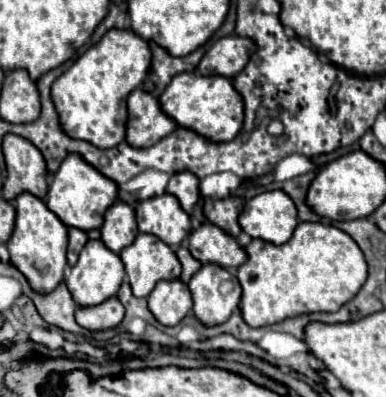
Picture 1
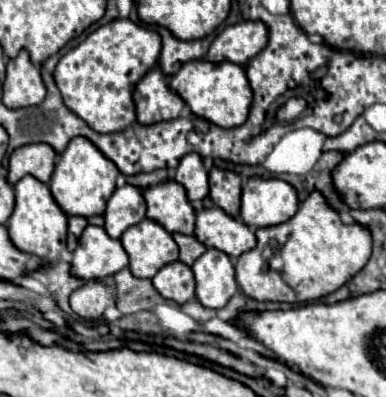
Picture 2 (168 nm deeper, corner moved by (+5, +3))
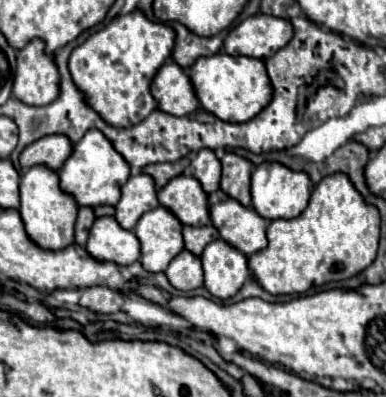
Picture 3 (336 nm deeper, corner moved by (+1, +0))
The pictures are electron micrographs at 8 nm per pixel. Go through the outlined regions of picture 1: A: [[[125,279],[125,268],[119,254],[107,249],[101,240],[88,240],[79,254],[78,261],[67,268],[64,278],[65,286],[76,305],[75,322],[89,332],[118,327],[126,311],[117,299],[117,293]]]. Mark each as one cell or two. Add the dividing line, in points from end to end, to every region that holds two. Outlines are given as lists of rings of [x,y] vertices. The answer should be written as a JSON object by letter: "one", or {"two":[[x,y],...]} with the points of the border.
{"A":{"two":[[116,296],[111,296],[92,306],[76,306]]}}

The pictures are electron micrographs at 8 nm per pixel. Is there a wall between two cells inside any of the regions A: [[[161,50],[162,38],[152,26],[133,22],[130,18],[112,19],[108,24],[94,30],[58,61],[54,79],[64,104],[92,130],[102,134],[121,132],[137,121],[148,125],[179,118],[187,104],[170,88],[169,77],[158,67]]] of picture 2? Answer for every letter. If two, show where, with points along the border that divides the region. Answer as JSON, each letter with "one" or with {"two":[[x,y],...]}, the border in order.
{"A":{"two":[[157,66],[152,68],[137,83],[133,91],[132,96],[137,120]]}}

